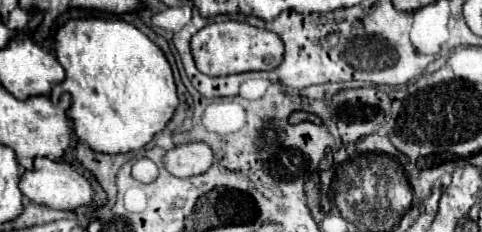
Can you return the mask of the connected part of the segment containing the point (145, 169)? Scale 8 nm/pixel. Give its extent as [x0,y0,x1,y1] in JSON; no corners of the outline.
[132,158,158,182]

